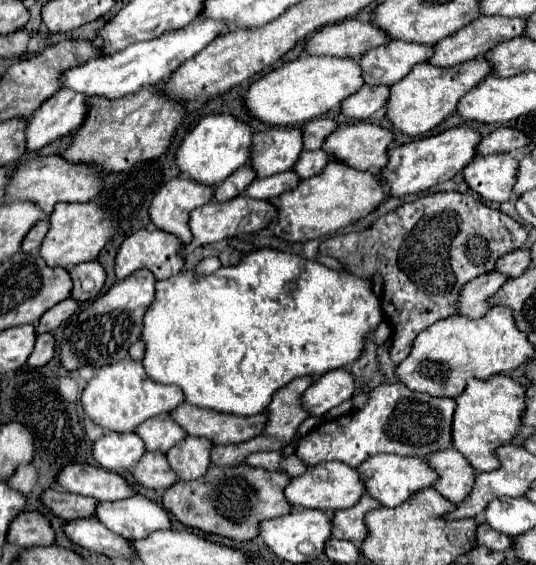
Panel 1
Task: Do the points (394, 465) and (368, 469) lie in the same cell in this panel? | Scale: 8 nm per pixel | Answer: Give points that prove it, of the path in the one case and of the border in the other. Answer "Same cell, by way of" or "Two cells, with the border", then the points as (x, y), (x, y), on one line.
Same cell, by way of (381, 465)

